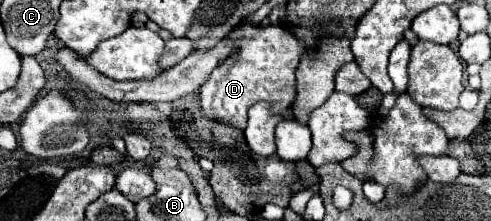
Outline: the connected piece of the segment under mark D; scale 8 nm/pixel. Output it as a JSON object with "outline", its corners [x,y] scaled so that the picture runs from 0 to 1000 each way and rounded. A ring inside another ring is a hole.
{"outline":[[[515,100],[491,109],[491,127],[483,118],[466,154],[466,172],[475,172],[479,217],[487,217],[487,226],[475,235],[454,281],[446,281],[446,299],[426,344],[426,362],[405,398],[409,489],[413,489],[418,525],[426,525],[434,543],[446,543],[454,561],[470,561],[479,579],[499,588],[503,579],[503,498],[523,462],[548,462],[552,489],[556,489],[556,516],[585,507],[593,489],[597,452],[601,452],[601,425],[605,425],[605,407],[601,407],[601,317],[609,299],[609,253],[617,235],[605,172],[593,145],[585,145],[580,127],[572,127],[572,118],[552,109],[552,118],[532,127],[527,109],[515,109]]]}

